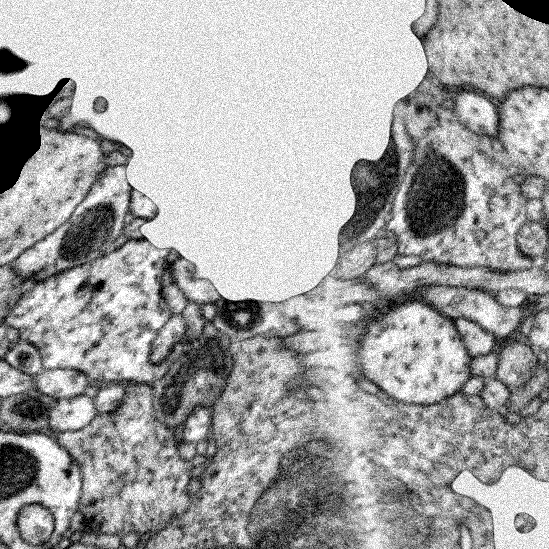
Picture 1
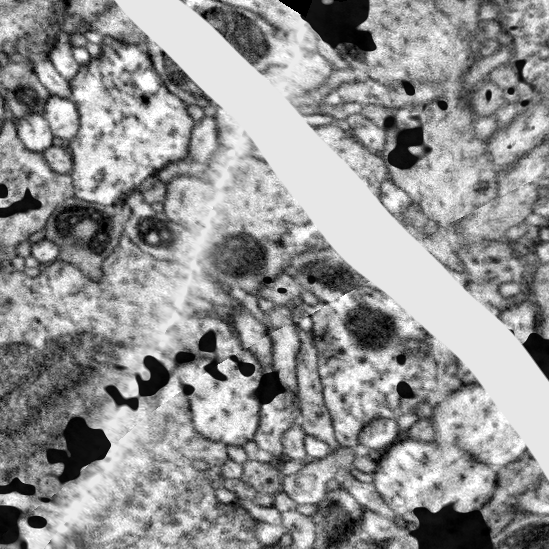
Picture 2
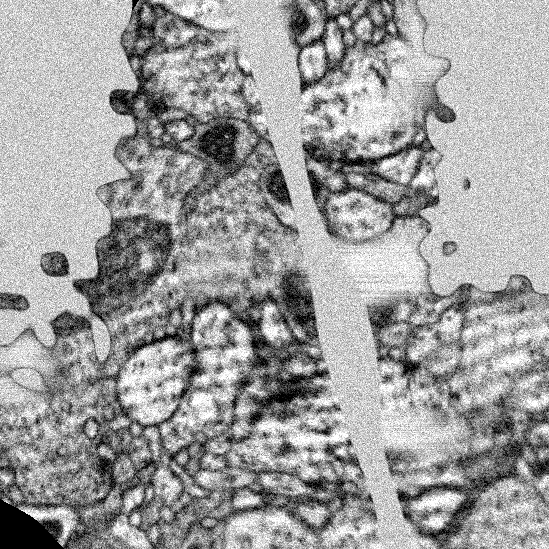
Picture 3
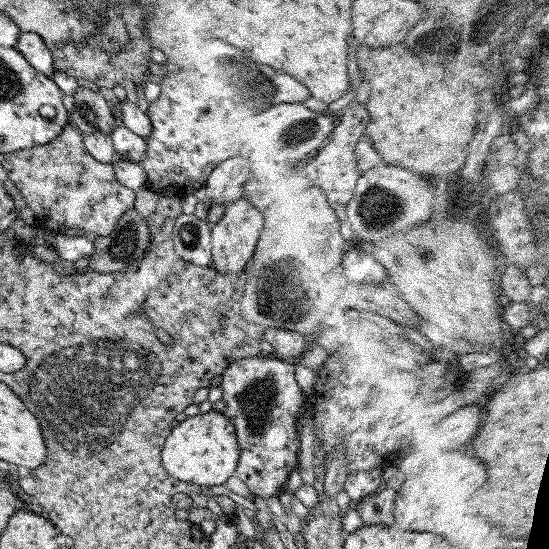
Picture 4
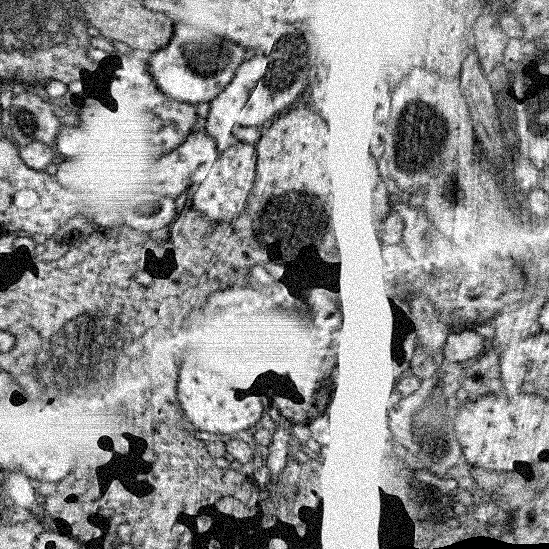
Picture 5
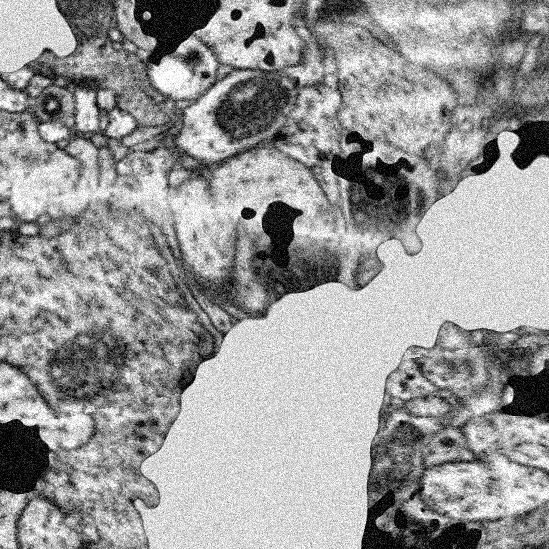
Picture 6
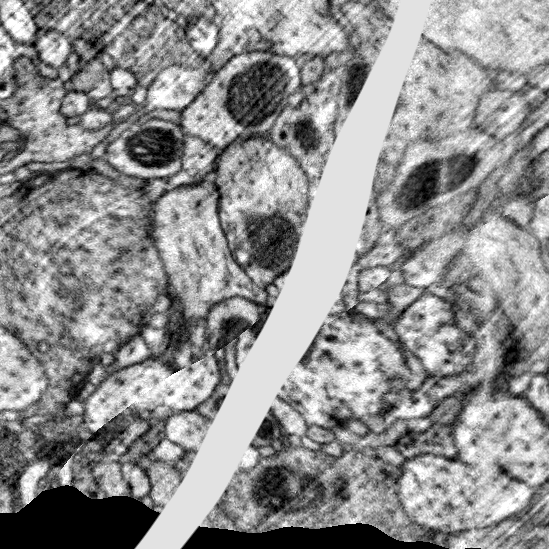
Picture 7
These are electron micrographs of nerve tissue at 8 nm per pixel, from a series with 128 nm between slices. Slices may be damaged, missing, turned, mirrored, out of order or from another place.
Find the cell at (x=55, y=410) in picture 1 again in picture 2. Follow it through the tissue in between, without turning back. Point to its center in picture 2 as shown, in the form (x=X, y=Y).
(x=32, y=130)

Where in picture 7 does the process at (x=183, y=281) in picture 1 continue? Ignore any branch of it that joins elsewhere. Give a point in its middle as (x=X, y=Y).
(x=203, y=271)

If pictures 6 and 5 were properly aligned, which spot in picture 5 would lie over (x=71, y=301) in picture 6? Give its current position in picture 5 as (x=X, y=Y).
(x=60, y=309)

